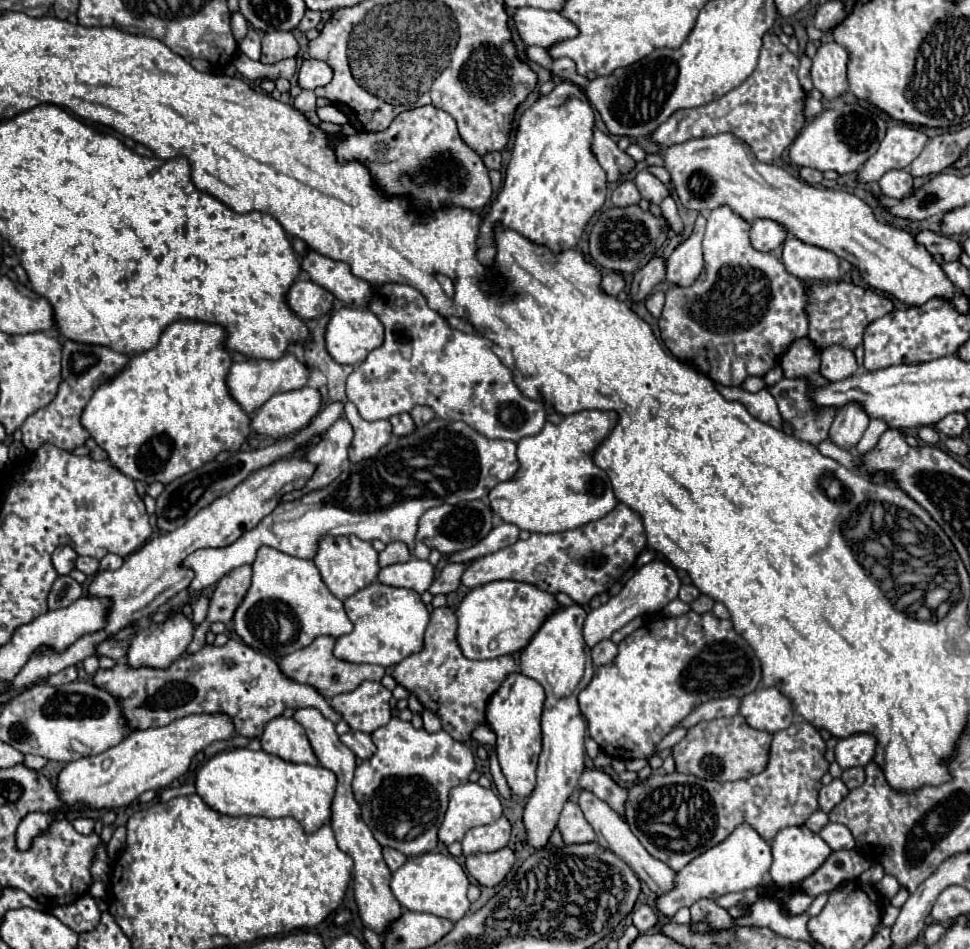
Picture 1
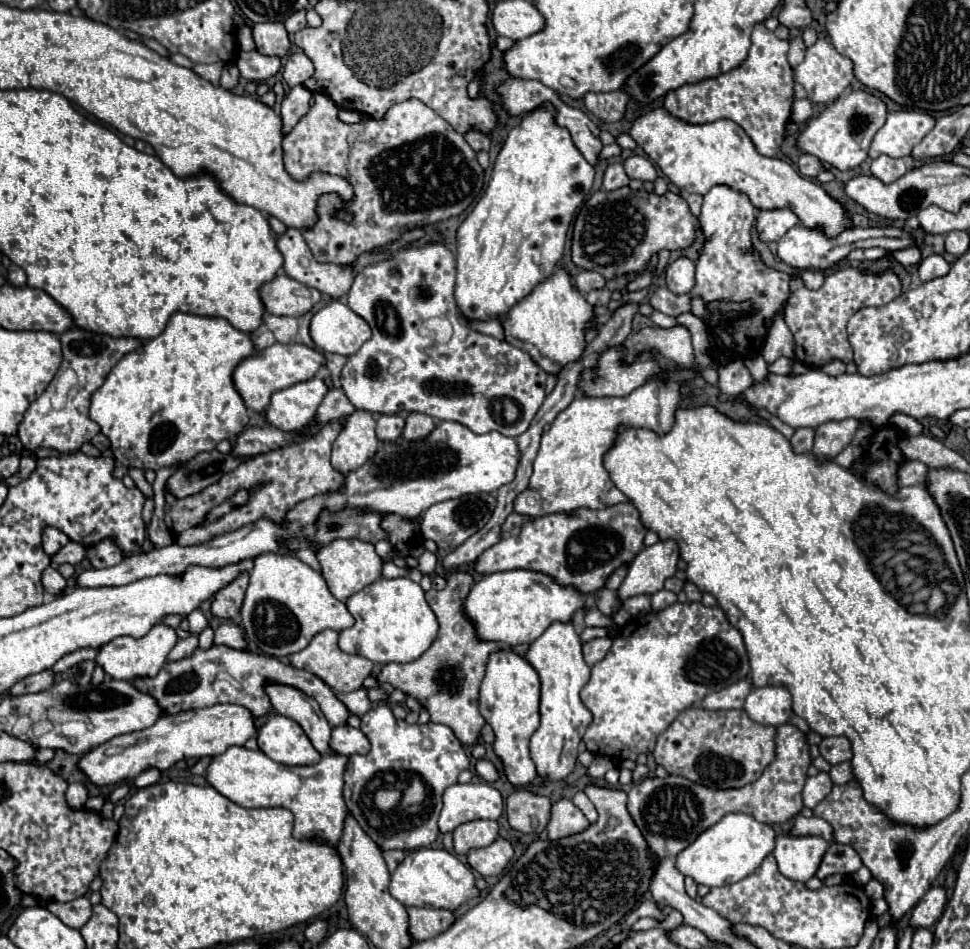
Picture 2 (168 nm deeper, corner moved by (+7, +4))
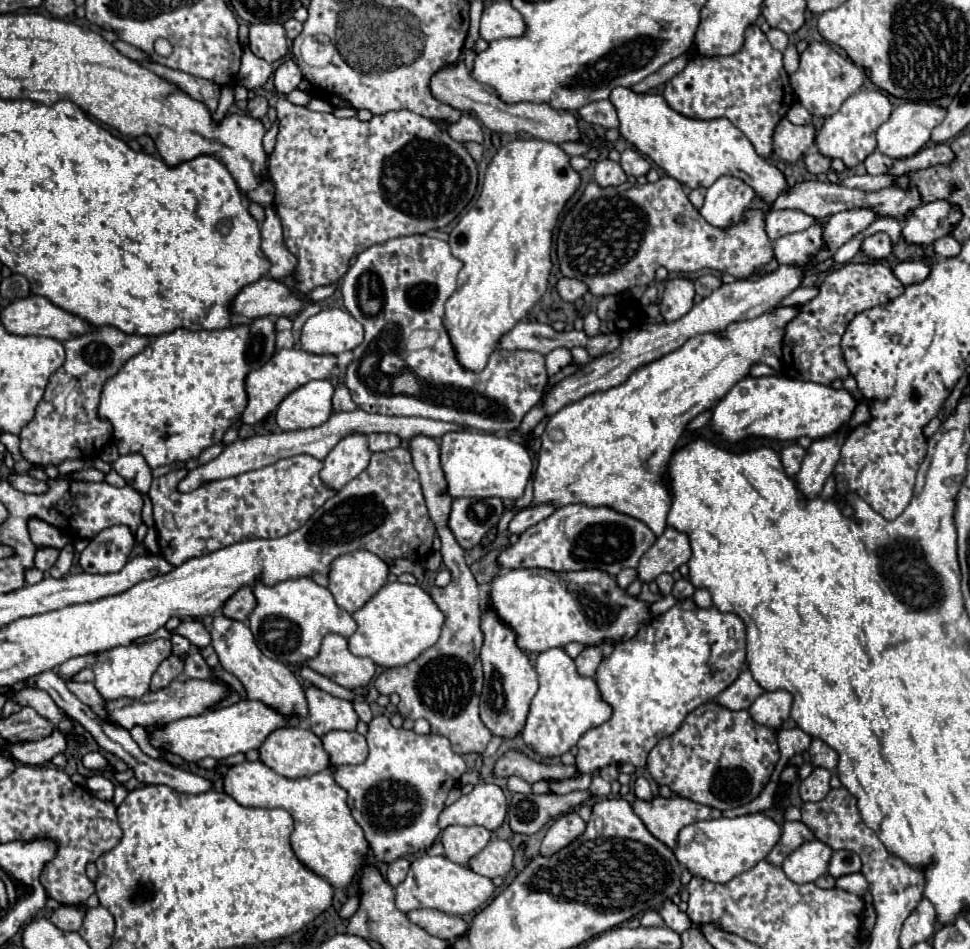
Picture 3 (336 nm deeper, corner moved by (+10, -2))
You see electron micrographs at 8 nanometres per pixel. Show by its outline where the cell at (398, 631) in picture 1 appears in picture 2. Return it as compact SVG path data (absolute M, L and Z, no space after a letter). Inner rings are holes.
M400 576L400 578L392 578L392 580L380 578L374 584L366 586L364 590L356 592L354 596L350 596L346 606L348 606L350 614L356 618L356 624L352 628L346 628L346 630L340 632L338 644L344 652L364 654L372 662L380 662L380 664L412 662L430 648L430 644L434 642L434 638L438 634L438 620L436 620L436 614L432 612L432 608L428 606L428 602L424 598L424 590L420 588L418 582L412 582L408 576Z

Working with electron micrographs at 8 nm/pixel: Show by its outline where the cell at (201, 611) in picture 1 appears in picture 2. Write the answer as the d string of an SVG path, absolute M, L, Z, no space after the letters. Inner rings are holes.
M194 610L188 614L188 622L190 622L190 632L192 634L200 634L204 628L210 626L210 622L206 620L206 616L200 610Z

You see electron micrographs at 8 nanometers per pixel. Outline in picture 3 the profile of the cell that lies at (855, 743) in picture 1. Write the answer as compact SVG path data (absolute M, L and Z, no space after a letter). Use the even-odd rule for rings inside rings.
M815 738L809 746L809 756L811 756L811 762L815 766L821 766L821 768L827 768L827 770L835 770L837 764L839 764L839 756L833 748L829 748L823 740Z

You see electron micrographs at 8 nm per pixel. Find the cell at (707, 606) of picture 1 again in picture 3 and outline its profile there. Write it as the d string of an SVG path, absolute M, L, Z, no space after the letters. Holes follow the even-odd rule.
M681 578L679 582L675 582L675 586L673 586L673 592L671 592L671 594L673 594L677 600L687 600L687 598L691 598L691 596L693 596L693 592L695 592L693 584L691 584L689 580Z

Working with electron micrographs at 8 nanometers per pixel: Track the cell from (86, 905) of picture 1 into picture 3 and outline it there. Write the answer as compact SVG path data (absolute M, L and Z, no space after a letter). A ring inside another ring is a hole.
M59 906L51 914L51 922L65 932L77 932L83 924L83 918L85 918L85 908L79 906Z

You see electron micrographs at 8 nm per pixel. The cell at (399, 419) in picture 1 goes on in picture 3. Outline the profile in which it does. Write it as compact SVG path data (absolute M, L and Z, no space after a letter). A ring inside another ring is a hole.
M369 434L369 450L371 452L385 452L391 448L397 448L401 444L401 438L395 434Z

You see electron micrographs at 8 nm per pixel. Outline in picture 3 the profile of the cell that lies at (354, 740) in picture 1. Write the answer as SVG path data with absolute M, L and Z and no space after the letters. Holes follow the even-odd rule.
M335 730L335 732L327 732L321 740L333 766L361 764L367 758L367 742L357 732Z

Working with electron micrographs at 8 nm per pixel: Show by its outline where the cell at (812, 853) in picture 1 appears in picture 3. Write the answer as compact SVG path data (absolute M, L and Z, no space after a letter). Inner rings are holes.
M811 840L801 844L795 852L791 852L787 860L781 864L781 868L787 874L787 878L793 880L795 884L815 882L819 876L827 874L827 864L831 854L833 850L827 844Z

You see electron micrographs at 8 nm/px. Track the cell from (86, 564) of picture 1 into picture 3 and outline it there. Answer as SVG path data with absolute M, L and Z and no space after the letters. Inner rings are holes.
M41 548L41 550L37 550L37 554L35 554L35 566L37 566L39 570L47 572L47 570L57 562L57 558L59 558L59 552L57 552L55 548Z

